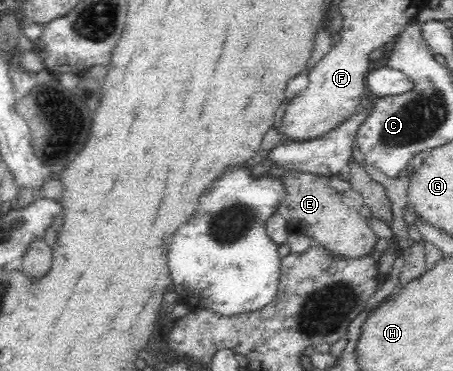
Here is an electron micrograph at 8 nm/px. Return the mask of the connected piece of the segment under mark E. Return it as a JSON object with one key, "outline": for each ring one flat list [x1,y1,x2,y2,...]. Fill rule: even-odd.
{"outline":[[289,170,279,179,285,186,285,197,278,212,287,220,290,234,305,235,313,245,323,246,347,261,365,258,371,253,378,236,359,215,357,208,344,203,344,196,331,187,328,176]]}

